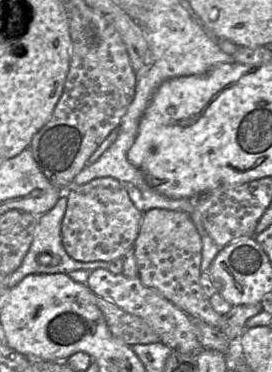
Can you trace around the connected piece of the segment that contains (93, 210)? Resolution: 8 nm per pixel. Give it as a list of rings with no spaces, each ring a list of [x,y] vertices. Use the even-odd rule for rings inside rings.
[[[101,177],[83,185],[72,185],[64,191],[63,195],[67,196],[68,204],[61,226],[61,238],[66,253],[72,259],[81,262],[110,262],[124,256],[133,247],[143,212],[135,207],[121,181],[112,177]]]

